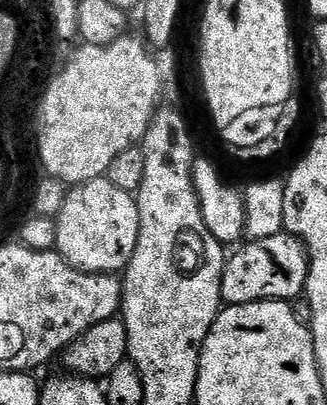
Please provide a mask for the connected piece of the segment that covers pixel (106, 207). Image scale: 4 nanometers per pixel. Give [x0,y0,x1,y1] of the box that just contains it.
[56,178,140,274]

